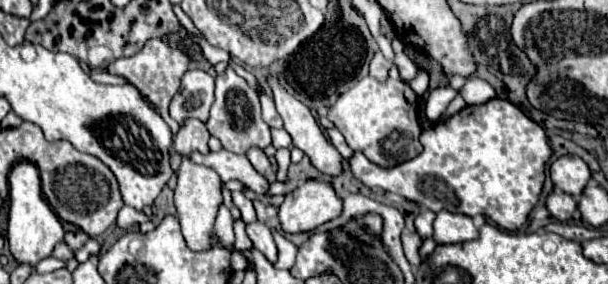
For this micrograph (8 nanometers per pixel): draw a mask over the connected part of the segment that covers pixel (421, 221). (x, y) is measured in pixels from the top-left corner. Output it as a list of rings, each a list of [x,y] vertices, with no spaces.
[[[426,211],[426,213],[420,213],[418,217],[416,217],[416,231],[420,233],[420,237],[422,239],[426,239],[426,237],[432,237],[432,221],[434,221],[434,213],[432,211]]]

